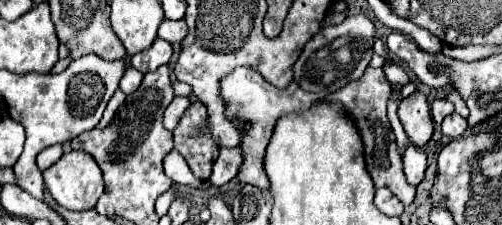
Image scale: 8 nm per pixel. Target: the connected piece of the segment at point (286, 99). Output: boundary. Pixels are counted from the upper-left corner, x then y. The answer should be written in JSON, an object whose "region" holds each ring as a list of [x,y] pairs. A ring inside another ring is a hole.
{"region":[[[235,68],[235,72],[231,72],[229,76],[225,76],[221,80],[221,96],[227,100],[227,112],[229,116],[235,116],[239,120],[239,124],[243,126],[243,146],[245,146],[245,162],[237,174],[237,180],[241,184],[253,184],[261,190],[269,190],[269,180],[267,180],[267,174],[265,174],[265,168],[263,168],[263,160],[265,160],[265,150],[267,150],[267,144],[273,136],[273,130],[275,130],[275,124],[281,116],[287,116],[287,114],[299,114],[307,108],[311,108],[311,104],[315,101],[322,100],[325,96],[332,94],[332,92],[325,92],[325,94],[311,94],[311,92],[303,92],[295,82],[289,84],[285,90],[279,90],[275,86],[271,86],[259,72],[251,70],[251,68]]]}

